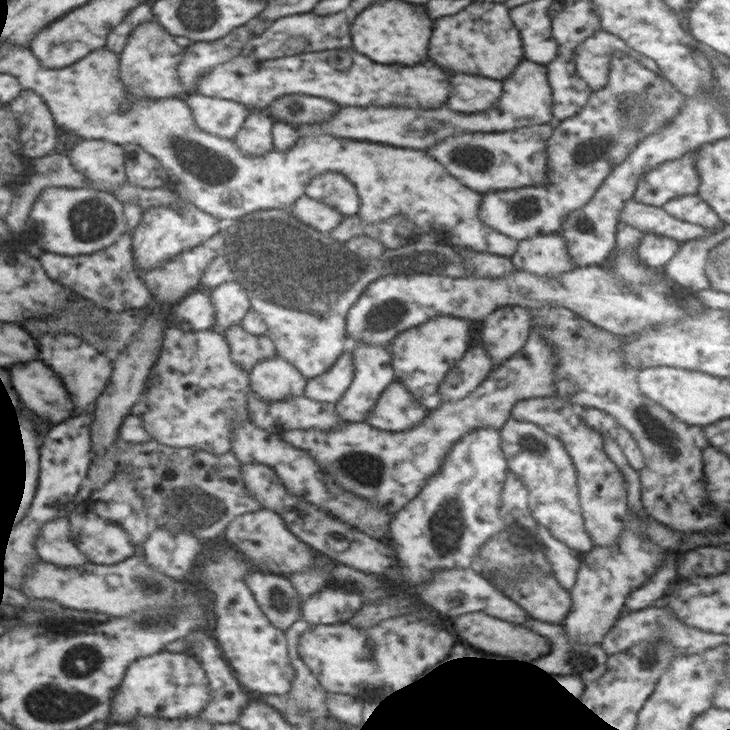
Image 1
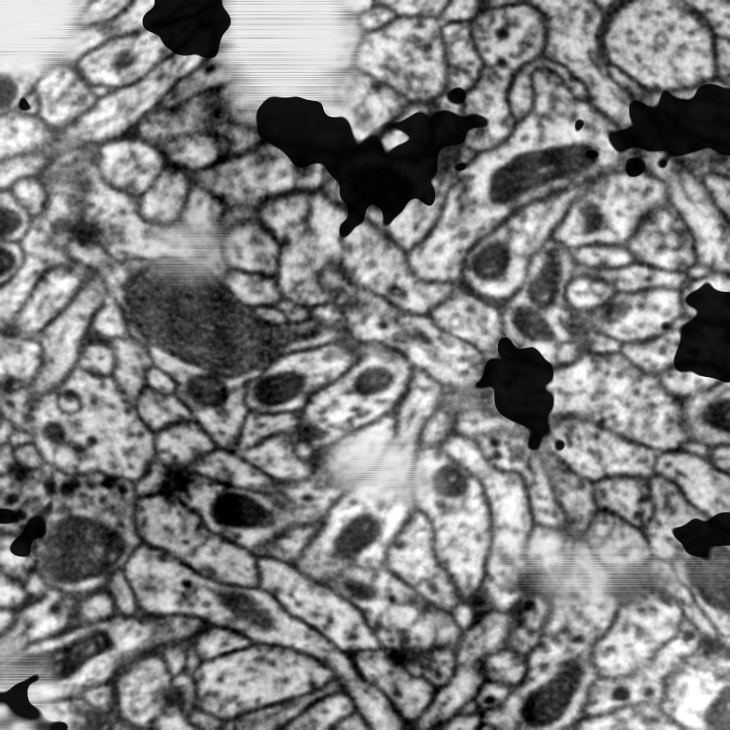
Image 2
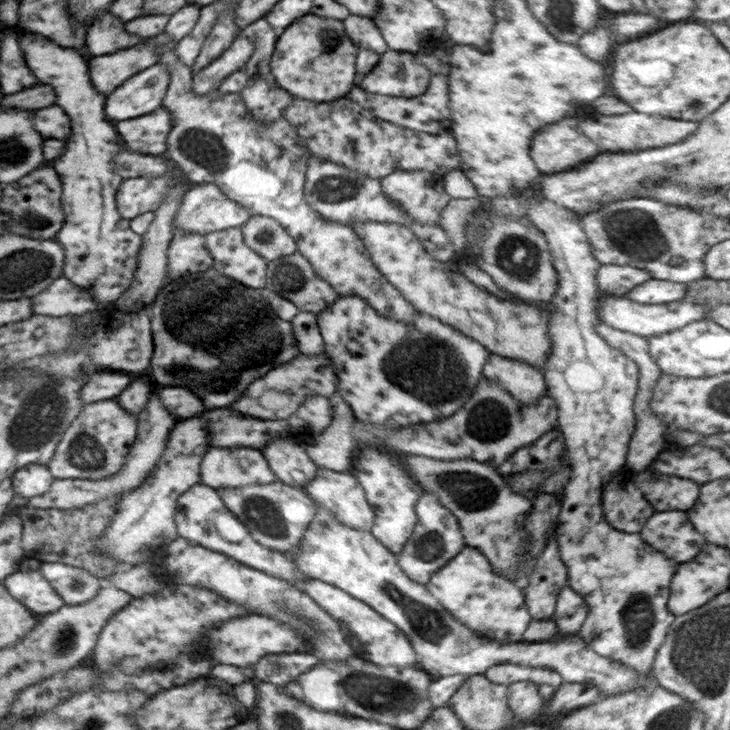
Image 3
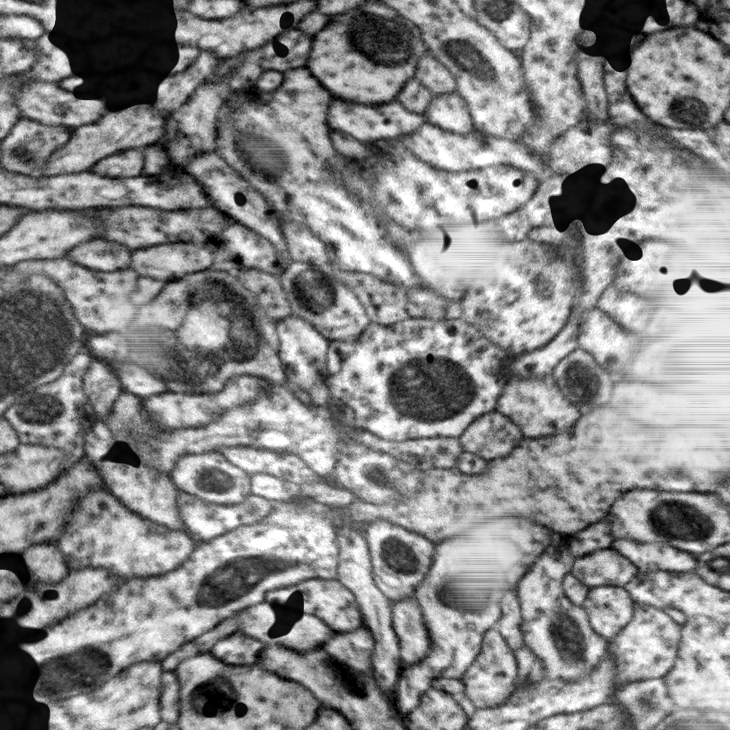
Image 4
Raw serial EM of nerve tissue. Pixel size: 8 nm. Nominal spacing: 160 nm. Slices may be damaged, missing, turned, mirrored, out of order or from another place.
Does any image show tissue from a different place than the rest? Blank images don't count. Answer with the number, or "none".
none

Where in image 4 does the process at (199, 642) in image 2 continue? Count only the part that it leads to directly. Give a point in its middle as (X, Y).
(237, 648)

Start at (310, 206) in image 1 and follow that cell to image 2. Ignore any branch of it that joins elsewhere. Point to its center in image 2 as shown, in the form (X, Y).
(258, 291)

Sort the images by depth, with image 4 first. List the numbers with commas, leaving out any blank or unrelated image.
4, 3, 2, 1

